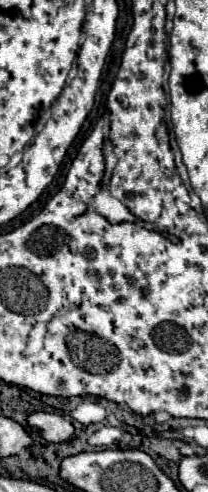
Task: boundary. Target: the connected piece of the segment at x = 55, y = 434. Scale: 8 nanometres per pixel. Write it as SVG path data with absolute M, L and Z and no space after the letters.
M33 412L27 416L27 424L39 430L41 438L47 442L67 442L75 428L73 424L59 414L51 414L51 412Z

